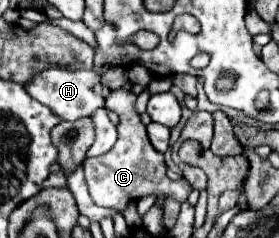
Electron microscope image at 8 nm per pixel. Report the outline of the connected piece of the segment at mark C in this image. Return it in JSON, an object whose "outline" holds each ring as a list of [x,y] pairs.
{"outline":[[[129,86],[113,90],[111,96],[105,100],[105,106],[119,114],[119,124],[117,124],[119,138],[117,138],[115,146],[109,152],[105,152],[103,156],[97,156],[97,158],[87,158],[83,162],[91,198],[99,206],[115,208],[119,212],[123,212],[131,202],[137,202],[137,200],[141,200],[145,196],[173,198],[177,202],[185,202],[189,192],[191,192],[191,186],[185,184],[183,180],[173,182],[167,176],[165,158],[163,158],[163,154],[159,154],[151,146],[151,142],[147,138],[145,124],[141,122],[141,116],[135,110],[135,100],[137,100],[137,96],[129,90]]]}

